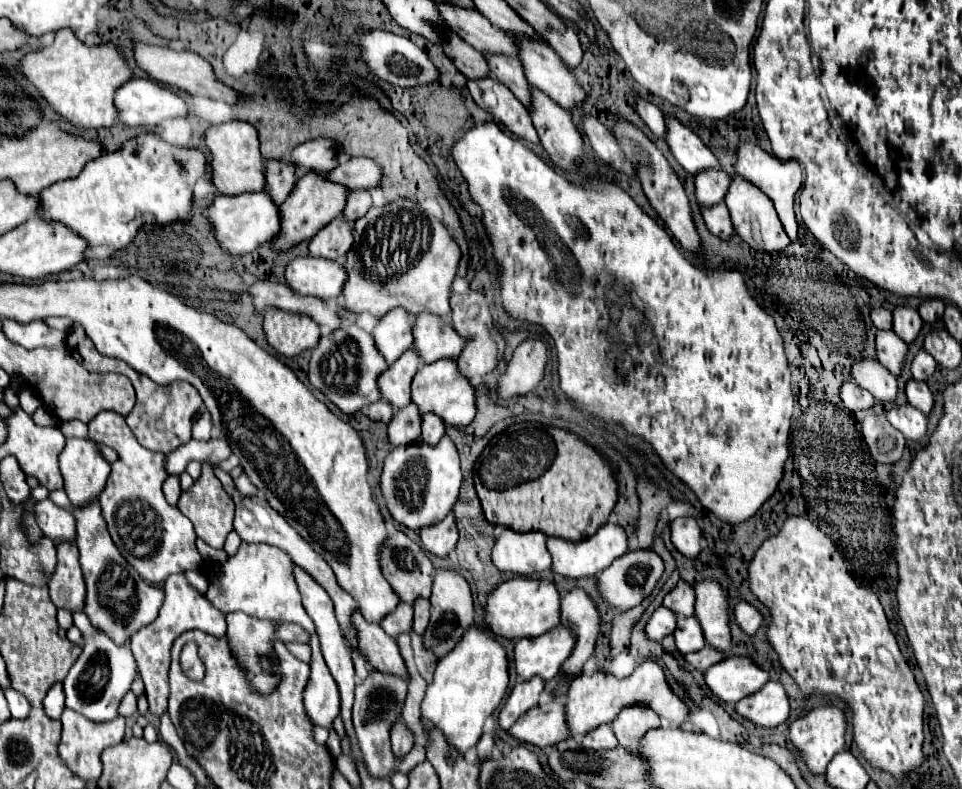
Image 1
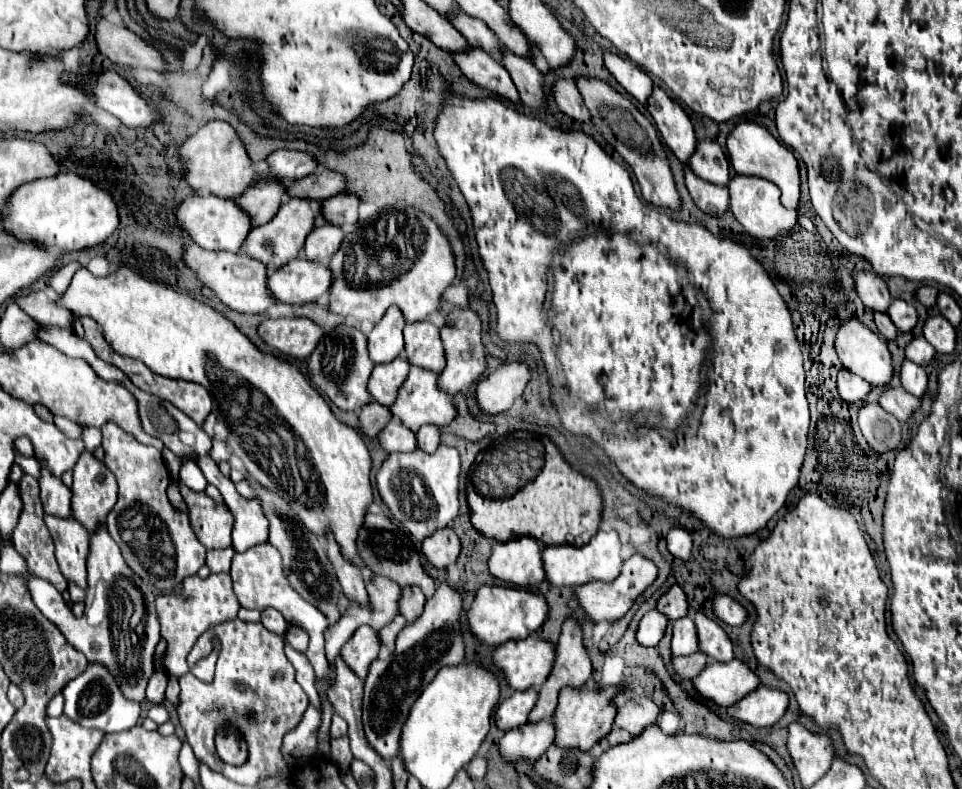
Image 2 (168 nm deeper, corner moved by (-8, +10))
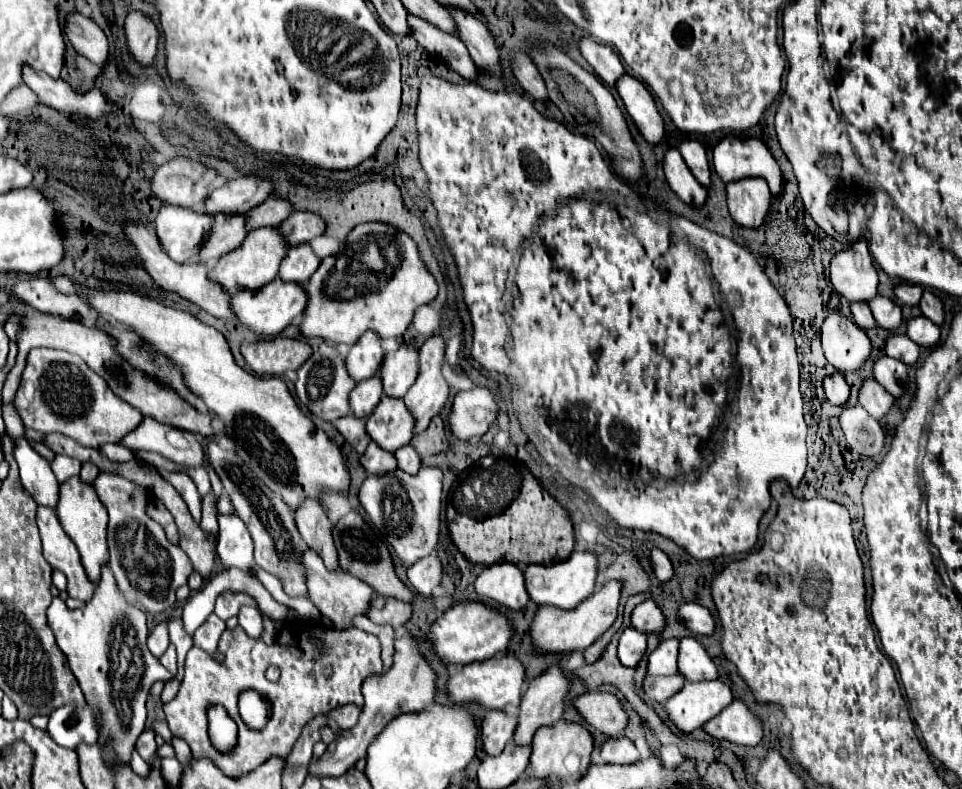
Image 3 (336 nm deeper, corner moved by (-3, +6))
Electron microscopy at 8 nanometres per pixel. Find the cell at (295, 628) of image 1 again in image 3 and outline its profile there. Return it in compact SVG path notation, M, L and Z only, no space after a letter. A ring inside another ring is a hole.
M242 606L240 612L238 612L238 618L240 618L240 626L246 630L248 636L252 636L252 638L260 638L262 636L264 620L262 620L262 614L256 608Z

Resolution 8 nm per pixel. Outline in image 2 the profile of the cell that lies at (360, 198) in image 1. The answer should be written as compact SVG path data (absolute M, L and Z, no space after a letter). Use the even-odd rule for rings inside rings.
M345 194L331 196L321 202L321 218L333 226L351 226L357 222L357 206L359 202Z

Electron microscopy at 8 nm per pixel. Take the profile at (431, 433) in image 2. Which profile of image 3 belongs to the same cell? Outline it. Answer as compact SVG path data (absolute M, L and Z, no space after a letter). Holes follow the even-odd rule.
M406 444L400 450L396 450L396 460L398 460L398 468L402 468L408 474L416 474L422 466L422 460L412 444Z

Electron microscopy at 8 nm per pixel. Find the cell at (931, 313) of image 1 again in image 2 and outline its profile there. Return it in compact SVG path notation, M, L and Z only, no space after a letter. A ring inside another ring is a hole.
M921 286L919 290L917 290L917 300L923 304L923 306L927 306L927 308L931 308L931 306L935 306L935 298L937 298L937 288L933 288L933 286Z

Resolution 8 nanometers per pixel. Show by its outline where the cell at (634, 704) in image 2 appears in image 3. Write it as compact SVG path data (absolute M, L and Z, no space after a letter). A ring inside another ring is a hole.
M588 692L574 700L580 714L598 732L618 738L628 726L628 712L622 702L610 692Z

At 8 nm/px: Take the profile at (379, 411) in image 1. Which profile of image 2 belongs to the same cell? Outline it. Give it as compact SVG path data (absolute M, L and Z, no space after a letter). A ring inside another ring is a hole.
M377 402L365 404L359 412L361 434L367 438L375 438L383 430L383 426L387 426L389 420L391 420L391 414L387 414L385 406L379 406Z

